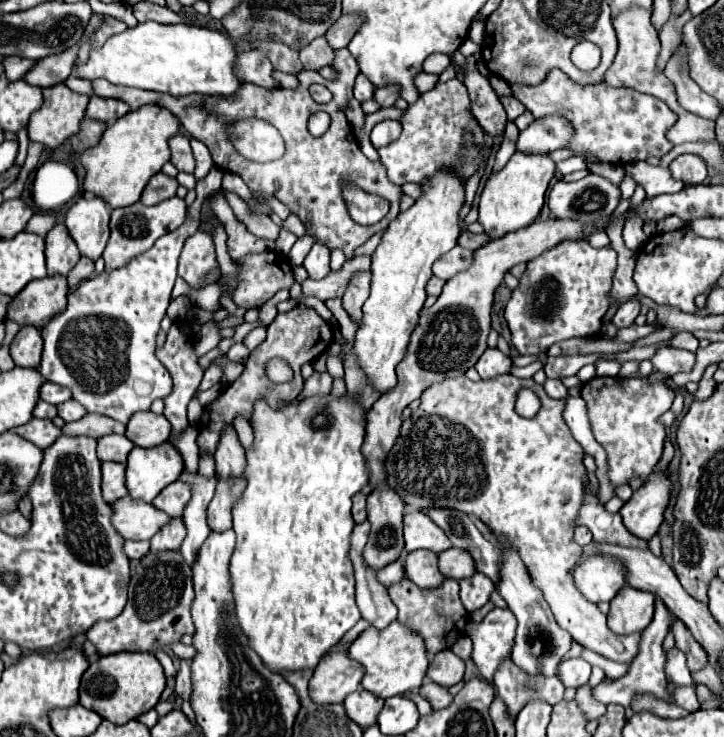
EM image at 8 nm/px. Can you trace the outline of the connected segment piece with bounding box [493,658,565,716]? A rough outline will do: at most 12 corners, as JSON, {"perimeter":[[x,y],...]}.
{"perimeter":[[511,658],[493,686],[513,716],[535,698],[554,706],[565,687],[557,676],[527,676]]}

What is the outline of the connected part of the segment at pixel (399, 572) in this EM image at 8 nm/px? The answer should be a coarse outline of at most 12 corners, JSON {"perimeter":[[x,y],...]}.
{"perimeter":[[403,550],[401,558],[393,564],[377,570],[379,582],[389,588],[403,580],[405,572],[401,560],[407,556]]}

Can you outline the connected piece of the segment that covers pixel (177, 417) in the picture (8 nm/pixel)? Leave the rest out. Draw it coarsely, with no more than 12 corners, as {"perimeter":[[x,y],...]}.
{"perimeter":[[171,324],[157,358],[173,378],[163,398],[173,428],[189,426],[187,404],[203,378],[195,340]]}

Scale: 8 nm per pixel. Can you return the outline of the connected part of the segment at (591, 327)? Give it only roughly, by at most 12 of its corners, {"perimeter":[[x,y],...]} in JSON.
{"perimeter":[[611,246],[529,260],[505,318],[519,354],[599,336]]}

